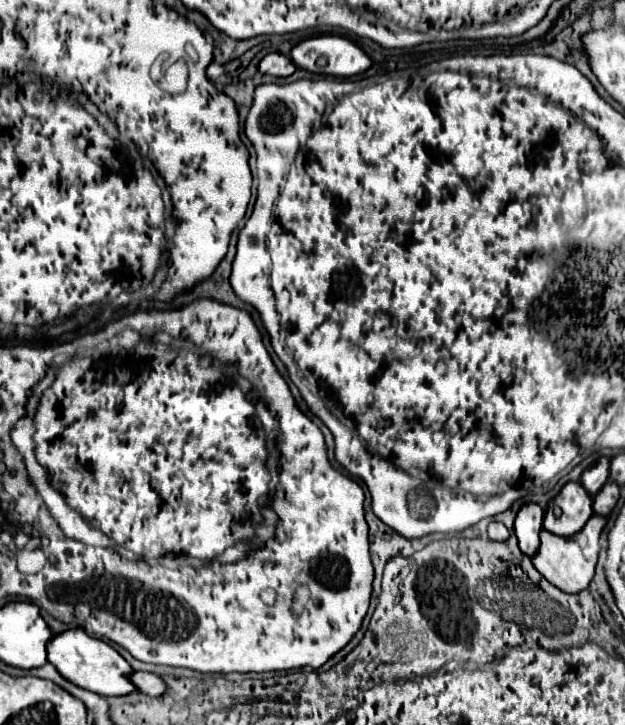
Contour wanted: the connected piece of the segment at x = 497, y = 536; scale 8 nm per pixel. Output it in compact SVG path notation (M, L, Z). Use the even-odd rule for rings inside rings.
M497 521L489 523L487 533L489 533L489 539L491 539L491 541L505 541L505 539L509 539L507 527L505 527L503 523L497 523Z

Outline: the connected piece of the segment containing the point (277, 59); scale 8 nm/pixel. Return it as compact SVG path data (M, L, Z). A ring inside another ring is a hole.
M269 53L261 59L259 63L259 71L263 75L273 75L273 77L289 77L295 73L295 63L281 53Z

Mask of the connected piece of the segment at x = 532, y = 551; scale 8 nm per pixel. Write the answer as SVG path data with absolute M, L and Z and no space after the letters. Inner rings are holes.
M527 503L519 509L515 519L515 535L519 539L519 549L529 557L537 555L539 551L539 533L543 529L545 511L537 503Z

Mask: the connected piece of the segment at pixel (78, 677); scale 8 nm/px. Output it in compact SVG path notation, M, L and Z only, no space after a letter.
M83 627L53 635L47 645L47 659L67 681L73 681L77 687L89 689L97 695L125 695L135 691L133 683L129 681L129 673L133 671L131 665L109 643L87 635Z

